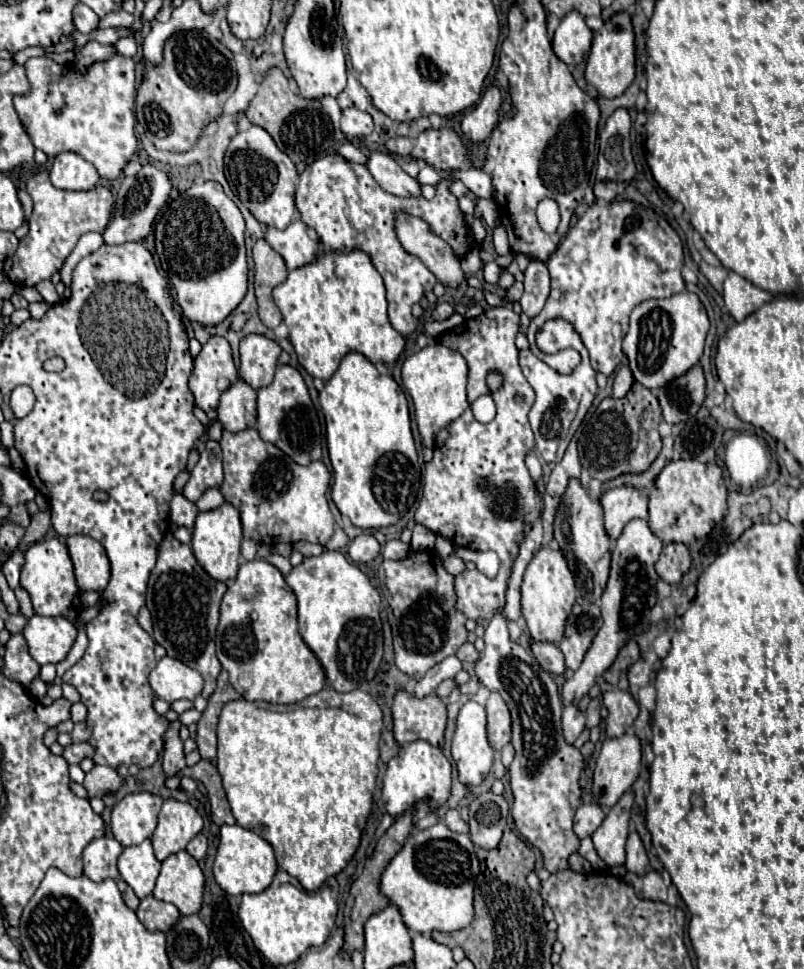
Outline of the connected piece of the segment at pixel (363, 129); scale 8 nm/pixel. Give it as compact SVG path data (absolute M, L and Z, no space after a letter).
M355 106L345 108L341 116L341 130L353 138L367 138L373 132L373 120L367 112L357 110Z

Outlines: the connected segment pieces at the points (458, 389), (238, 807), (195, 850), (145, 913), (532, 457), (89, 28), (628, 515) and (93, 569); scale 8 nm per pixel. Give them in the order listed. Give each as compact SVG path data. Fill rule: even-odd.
M429 344L403 362L401 374L403 374L403 386L413 398L415 422L423 438L423 446L433 448L435 436L439 434L439 430L455 422L463 414L463 410L469 406L467 392L465 392L467 364L459 352L443 344Z
M325 686L319 694L313 694L307 700L297 702L293 706L273 706L273 704L267 704L263 700L247 702L245 698L227 702L223 706L223 712L221 712L221 718L219 718L219 728L217 728L217 738L219 738L217 770L219 770L221 778L223 778L223 788L227 792L233 816L235 816L237 824L241 824L243 828L249 828L255 834L263 836L273 846L279 868L289 872L293 878L297 878L305 890L315 890L315 888L319 888L323 884L323 880L327 880L329 876L339 874L347 866L347 862L351 860L351 856L355 854L355 850L359 846L361 832L365 828L365 822L367 822L367 816L369 816L371 804L373 804L373 788L375 788L375 780L377 780L377 760L379 760L381 730L383 730L381 708L373 700L373 696L363 692L363 690L337 692L331 686Z
M197 834L189 844L187 844L187 852L195 858L195 860L203 860L207 854L207 838L203 834Z
M147 896L141 900L137 908L137 918L151 932L169 932L173 924L179 920L179 910L169 902L161 902L155 896Z
M529 450L529 452L527 452L525 462L527 462L527 468L529 468L529 472L531 472L533 480L539 480L539 476L541 476L541 462L539 462L539 458L537 458L535 450Z
M77 4L73 10L73 24L81 34L91 34L97 28L99 18L95 16L95 12L91 8L87 8L85 4Z
M615 488L601 496L603 522L611 540L617 540L627 522L633 518L647 518L647 498L645 492L637 488Z
M75 534L67 540L67 550L75 566L77 586L85 590L103 590L109 582L109 558L105 548L91 536Z

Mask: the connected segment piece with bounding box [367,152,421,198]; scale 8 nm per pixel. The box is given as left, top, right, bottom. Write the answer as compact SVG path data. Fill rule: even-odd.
M371 152L367 162L369 172L379 182L379 186L393 196L421 196L421 184L411 178L401 166L385 152Z

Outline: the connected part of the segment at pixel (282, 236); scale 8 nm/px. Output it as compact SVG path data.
M301 220L289 224L285 230L267 228L265 240L271 244L275 252L283 256L289 270L311 264L313 260L317 260L321 252L319 238Z

